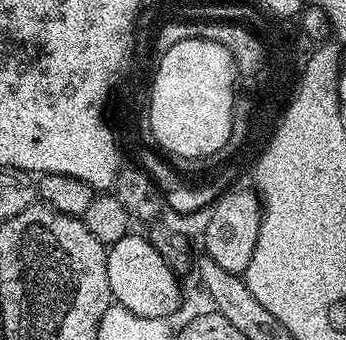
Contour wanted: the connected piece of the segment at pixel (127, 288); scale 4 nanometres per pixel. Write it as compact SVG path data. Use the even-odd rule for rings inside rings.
M136 234L122 238L117 244L107 249L109 284L112 299L119 307L130 310L130 314L138 314L142 318L171 317L171 312L180 304L180 284L172 267L164 260L159 247L150 241L143 240Z

